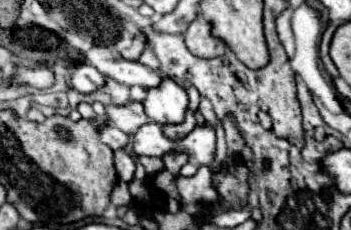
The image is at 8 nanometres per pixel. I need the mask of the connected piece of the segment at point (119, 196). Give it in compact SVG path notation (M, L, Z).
M119 181L112 191L111 203L116 207L129 205L132 202L132 197L129 192L127 182Z

